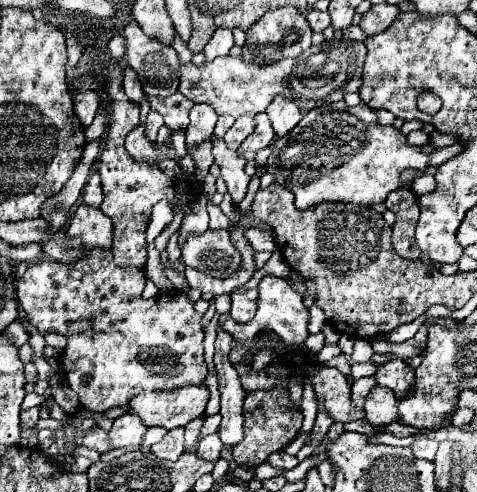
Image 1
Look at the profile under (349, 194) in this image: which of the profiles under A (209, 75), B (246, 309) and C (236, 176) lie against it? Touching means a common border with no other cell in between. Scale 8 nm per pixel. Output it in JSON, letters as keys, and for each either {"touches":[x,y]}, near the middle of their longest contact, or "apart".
{"A":{"touches":[325,103]},"B":"apart","C":"apart"}

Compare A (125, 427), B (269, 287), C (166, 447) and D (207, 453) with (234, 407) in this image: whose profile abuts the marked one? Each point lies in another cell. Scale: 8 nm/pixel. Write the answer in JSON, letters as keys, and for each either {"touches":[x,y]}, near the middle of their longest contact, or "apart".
{"A":"apart","B":{"touches":[227,332]},"C":"apart","D":{"touches":[220,438]}}

